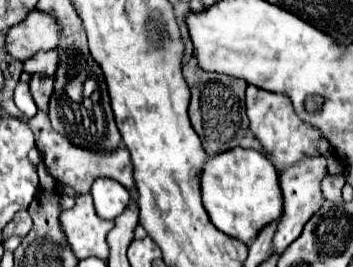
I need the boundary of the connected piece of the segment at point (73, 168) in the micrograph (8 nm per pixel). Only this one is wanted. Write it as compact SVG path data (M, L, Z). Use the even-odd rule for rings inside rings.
M37 113L33 119L29 119L29 127L35 133L37 149L39 149L41 157L45 159L45 165L49 167L55 181L71 185L77 193L89 193L91 183L97 177L111 177L111 179L119 181L123 187L133 189L133 165L131 165L131 157L123 145L111 153L97 153L97 151L77 147L67 137L63 137L55 129L51 129L51 121L49 121L47 113Z

